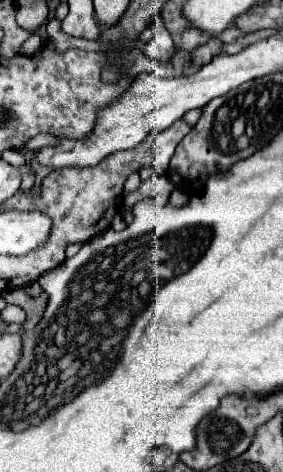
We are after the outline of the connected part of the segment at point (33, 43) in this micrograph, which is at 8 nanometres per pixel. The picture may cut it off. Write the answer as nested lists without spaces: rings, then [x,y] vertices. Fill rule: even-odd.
[[[32,34],[32,36],[22,44],[20,54],[24,54],[24,56],[32,56],[32,54],[36,54],[40,48],[42,48],[42,40],[40,40],[40,36],[38,36],[38,34]]]

